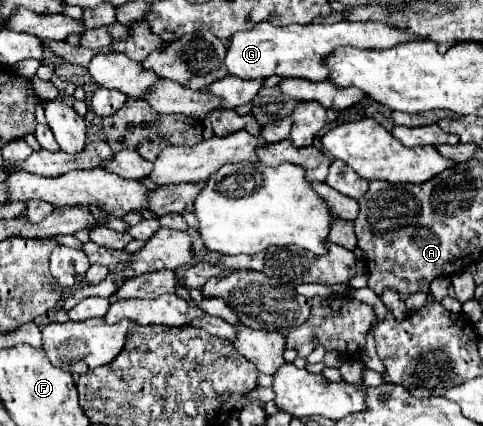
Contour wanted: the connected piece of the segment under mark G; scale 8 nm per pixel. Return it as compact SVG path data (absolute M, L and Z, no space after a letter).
M260 22L250 30L242 30L230 36L228 52L226 52L226 68L228 74L258 80L268 76L280 78L304 78L310 82L320 82L328 78L328 70L320 58L330 54L336 46L352 44L356 48L384 48L396 46L396 42L416 40L414 34L404 34L402 30L392 30L392 26L368 24L360 26L360 22L338 22L338 24L288 24L288 26L272 26L270 22Z

